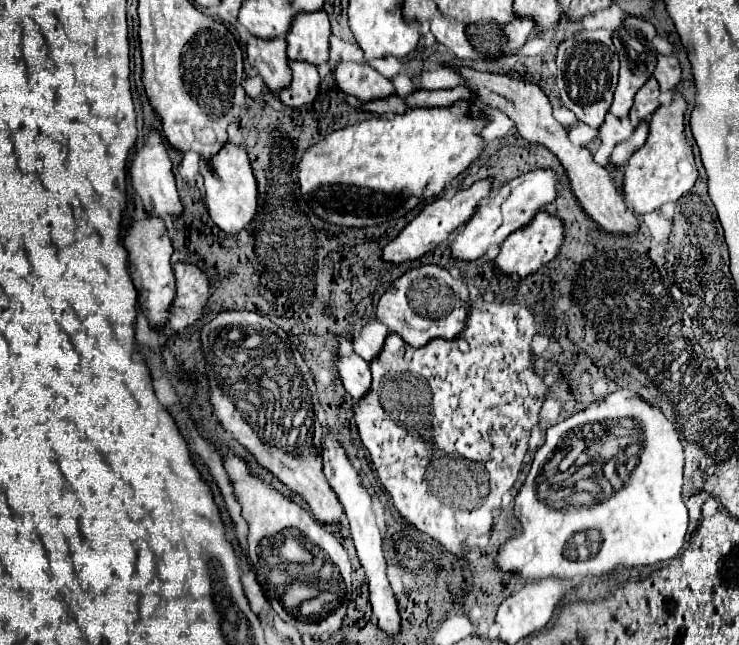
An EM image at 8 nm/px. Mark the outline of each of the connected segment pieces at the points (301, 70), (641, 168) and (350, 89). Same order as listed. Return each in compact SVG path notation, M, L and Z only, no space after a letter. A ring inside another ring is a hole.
M289 61L289 65L293 71L293 81L287 89L283 89L279 93L279 99L287 107L303 107L303 105L315 101L315 97L319 93L319 85L321 85L321 77L319 77L317 69L309 63L301 63L301 61Z
M675 93L673 103L669 107L659 107L651 115L649 129L647 129L645 121L639 123L635 133L629 139L625 139L623 143L619 143L609 157L609 165L613 169L625 167L621 191L623 191L625 203L637 215L651 213L665 203L677 201L681 195L685 195L693 187L693 183L697 179L693 151L691 151L691 145L685 137L685 121L683 121L685 109L687 109L687 103L683 101L683 97L679 93ZM647 131L649 131L649 137L647 137ZM627 159L629 159L629 163L627 163Z
M341 61L335 67L335 81L347 95L353 95L363 103L369 103L375 99L387 99L395 95L393 83L367 63L359 65L359 63Z

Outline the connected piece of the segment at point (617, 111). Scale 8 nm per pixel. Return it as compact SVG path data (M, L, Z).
M625 17L619 25L619 29L613 31L613 45L615 45L617 55L621 59L619 83L617 83L617 89L615 89L615 95L613 95L613 105L611 105L611 113L617 115L617 117L629 117L635 93L653 75L653 69L655 69L655 63L657 63L657 53L655 53L655 47L653 47L655 35L657 35L657 29L641 17Z

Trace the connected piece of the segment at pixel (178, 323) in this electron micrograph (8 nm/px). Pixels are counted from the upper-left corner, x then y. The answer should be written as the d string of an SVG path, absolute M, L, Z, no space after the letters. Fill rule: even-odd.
M177 263L175 279L177 293L167 327L171 327L173 331L181 331L201 319L205 305L211 297L211 281L197 265L191 263Z

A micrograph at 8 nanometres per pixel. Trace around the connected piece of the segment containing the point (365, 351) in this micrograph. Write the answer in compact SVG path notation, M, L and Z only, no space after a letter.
M379 321L367 323L359 337L353 339L353 349L357 355L361 355L367 363L371 363L371 359L375 359L375 355L379 355L379 351L383 351L383 343L389 335L389 329L385 325L381 325Z

